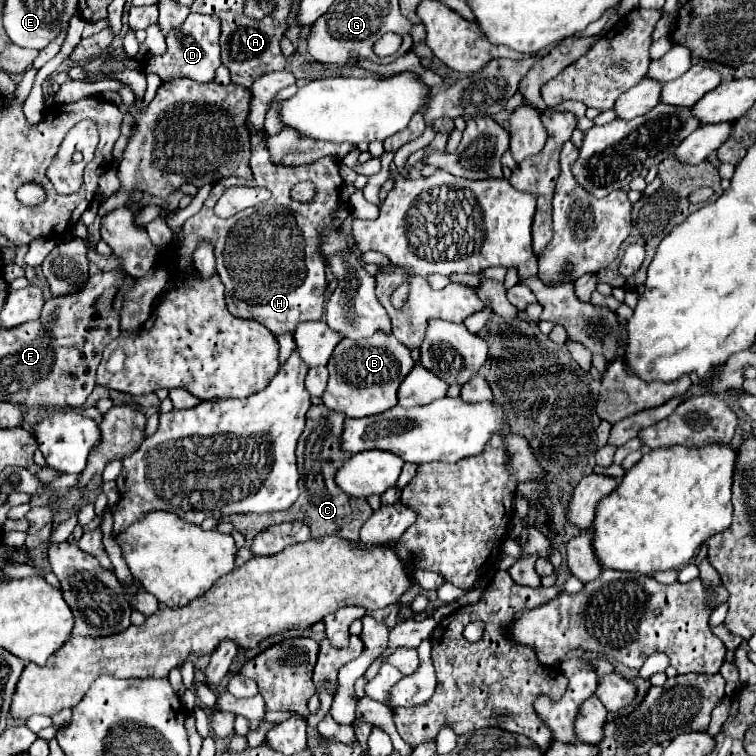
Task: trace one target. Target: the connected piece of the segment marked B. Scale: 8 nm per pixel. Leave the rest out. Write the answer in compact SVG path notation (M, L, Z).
M374 333L362 341L342 339L330 361L330 381L322 395L322 401L328 409L342 411L346 417L370 417L374 413L384 413L398 403L398 385L410 373L416 361L410 355L410 349L402 345L394 335Z

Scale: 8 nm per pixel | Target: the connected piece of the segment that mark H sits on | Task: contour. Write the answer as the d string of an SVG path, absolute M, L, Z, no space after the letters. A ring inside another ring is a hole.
M246 121L252 141L252 173L254 179L222 179L218 181L202 209L184 223L184 241L182 255L186 261L192 261L192 251L198 245L198 239L208 239L214 243L216 251L216 271L226 287L226 307L232 315L242 319L256 319L266 325L274 335L294 331L298 323L320 319L324 307L324 261L318 253L318 229L338 215L338 191L342 177L338 175L338 163L334 157L322 157L308 165L286 167L270 159L266 147L268 133L264 129L254 131ZM310 181L316 187L316 195L310 203L292 199L292 187ZM232 185L246 187L266 187L272 197L256 207L244 209L230 219L218 219L214 205L220 195Z

